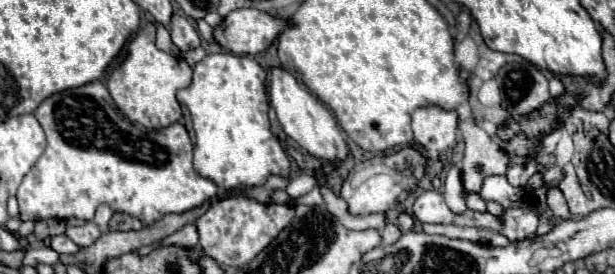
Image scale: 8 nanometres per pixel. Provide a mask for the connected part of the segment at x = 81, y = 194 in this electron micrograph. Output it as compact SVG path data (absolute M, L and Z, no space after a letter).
M91 81L87 85L67 89L47 97L37 109L35 117L47 135L47 149L25 175L17 191L21 219L67 219L81 217L91 221L97 205L107 203L113 211L123 211L139 217L145 225L159 221L167 213L183 213L199 207L203 201L217 195L217 185L211 179L201 177L193 169L193 143L187 129L181 123L173 123L165 129L151 131L143 125L131 123L115 105L101 81Z

